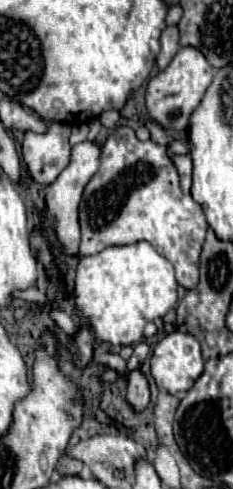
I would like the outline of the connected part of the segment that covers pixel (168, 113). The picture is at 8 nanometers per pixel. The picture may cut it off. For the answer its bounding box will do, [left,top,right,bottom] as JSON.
[145,46,215,132]

